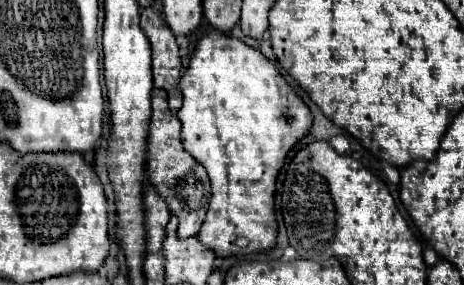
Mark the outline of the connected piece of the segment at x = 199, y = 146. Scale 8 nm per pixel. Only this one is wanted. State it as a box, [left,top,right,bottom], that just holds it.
[178,29,312,257]

